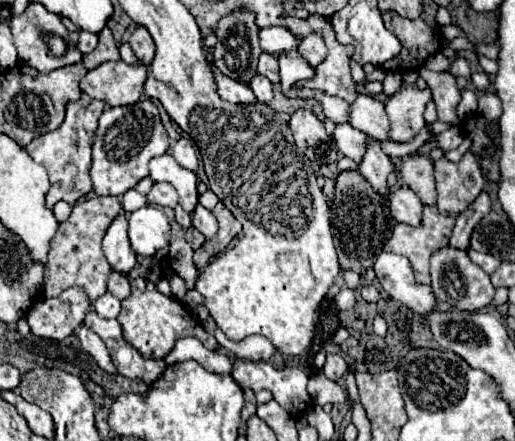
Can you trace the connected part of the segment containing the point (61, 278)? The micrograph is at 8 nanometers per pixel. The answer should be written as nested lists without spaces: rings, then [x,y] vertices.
[[[96,196],[74,204],[70,218],[58,226],[56,236],[50,240],[50,252],[44,270],[46,298],[54,298],[72,286],[80,286],[90,302],[106,292],[110,264],[106,262],[102,252],[102,238],[118,214],[122,214],[122,204],[116,196]]]

